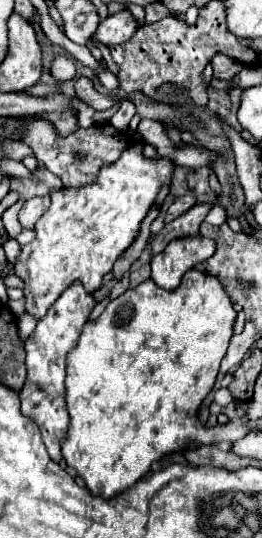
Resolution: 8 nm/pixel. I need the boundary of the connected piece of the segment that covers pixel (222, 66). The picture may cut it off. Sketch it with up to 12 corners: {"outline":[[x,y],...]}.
{"outline":[[222,53],[212,58],[213,76],[232,79],[243,64]]}

